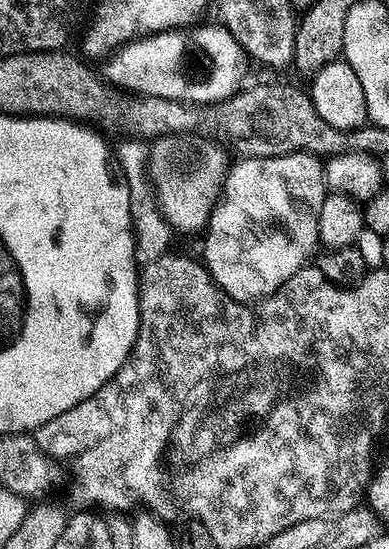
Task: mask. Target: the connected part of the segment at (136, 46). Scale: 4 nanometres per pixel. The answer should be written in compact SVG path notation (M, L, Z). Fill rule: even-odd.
M202 25L147 34L127 42L105 59L105 81L124 92L134 90L130 92L138 96L151 94L173 102L217 104L226 101L243 89L247 81L248 55L223 25Z

